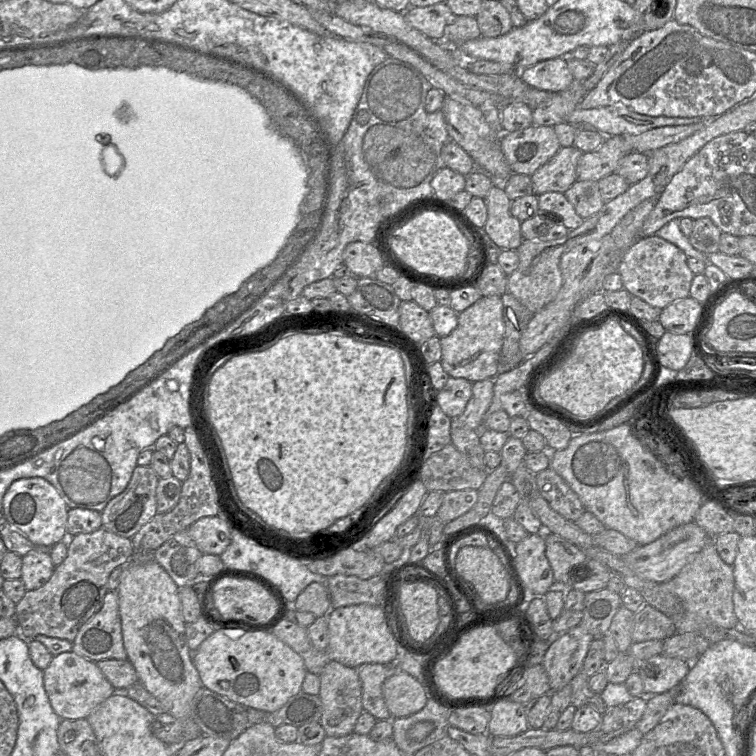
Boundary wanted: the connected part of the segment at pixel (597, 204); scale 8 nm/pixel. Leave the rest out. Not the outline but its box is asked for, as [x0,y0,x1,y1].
[564,180,605,219]

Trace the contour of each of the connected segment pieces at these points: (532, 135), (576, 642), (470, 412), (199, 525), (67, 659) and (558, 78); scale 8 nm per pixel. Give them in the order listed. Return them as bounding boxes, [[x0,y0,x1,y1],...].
[[500,124,561,176],[542,626,594,691],[451,379,494,430],[187,515,231,556],[43,651,116,720],[519,57,575,93]]

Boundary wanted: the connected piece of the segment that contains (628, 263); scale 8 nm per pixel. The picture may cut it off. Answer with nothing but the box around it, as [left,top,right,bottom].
[617,235,695,310]

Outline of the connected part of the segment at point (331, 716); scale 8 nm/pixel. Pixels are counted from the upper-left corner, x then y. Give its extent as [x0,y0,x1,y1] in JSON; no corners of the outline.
[319,660,364,737]

